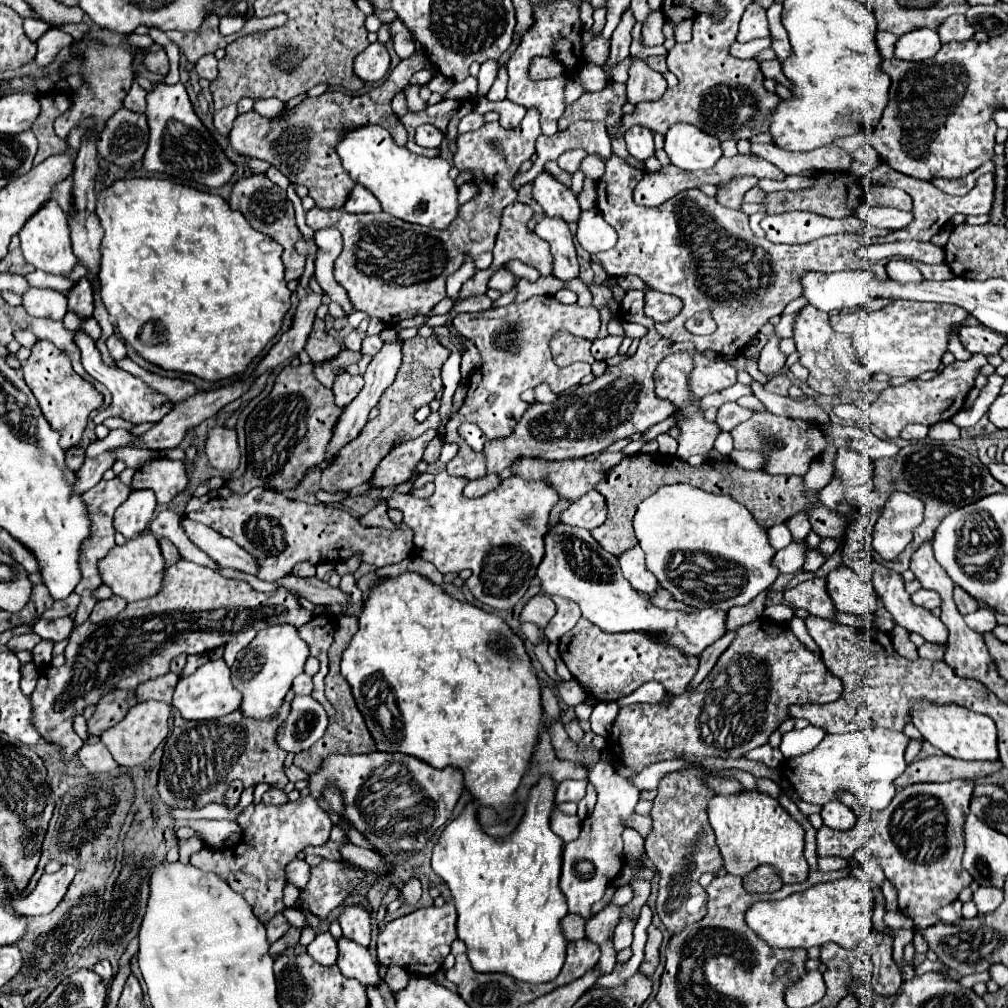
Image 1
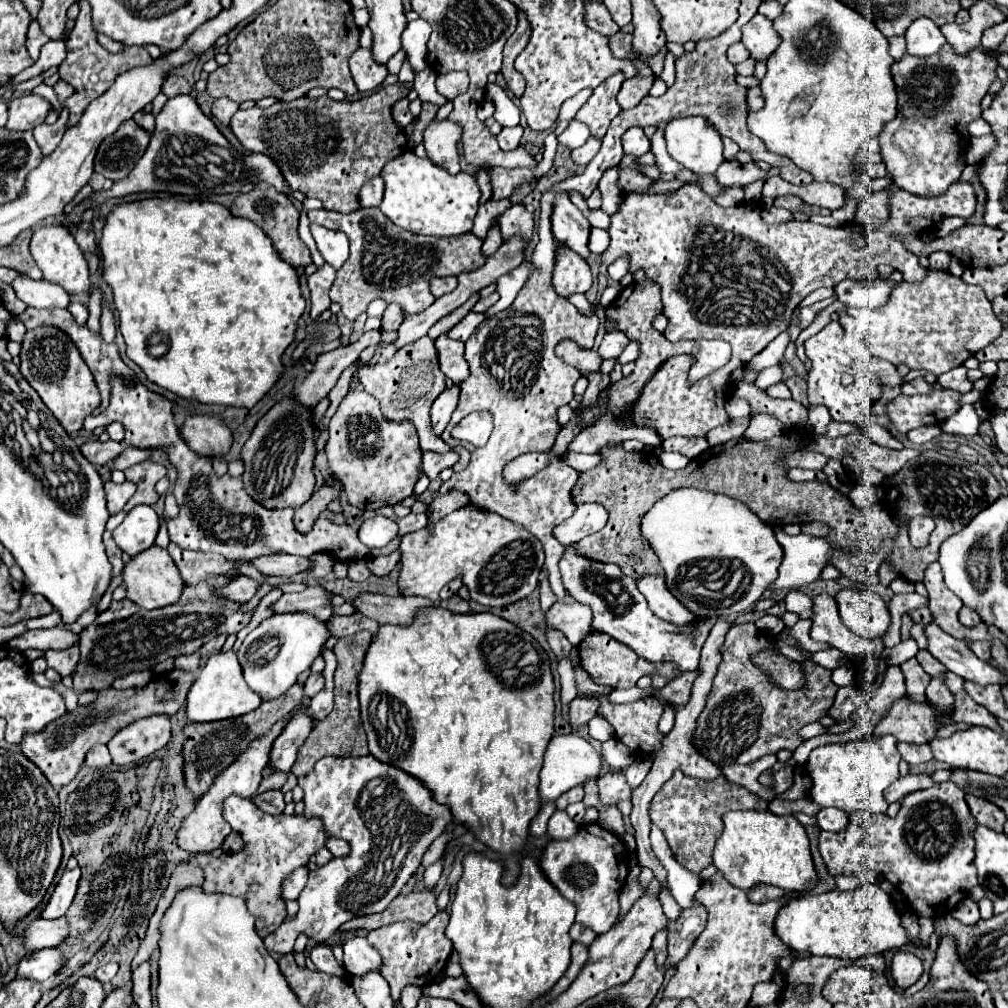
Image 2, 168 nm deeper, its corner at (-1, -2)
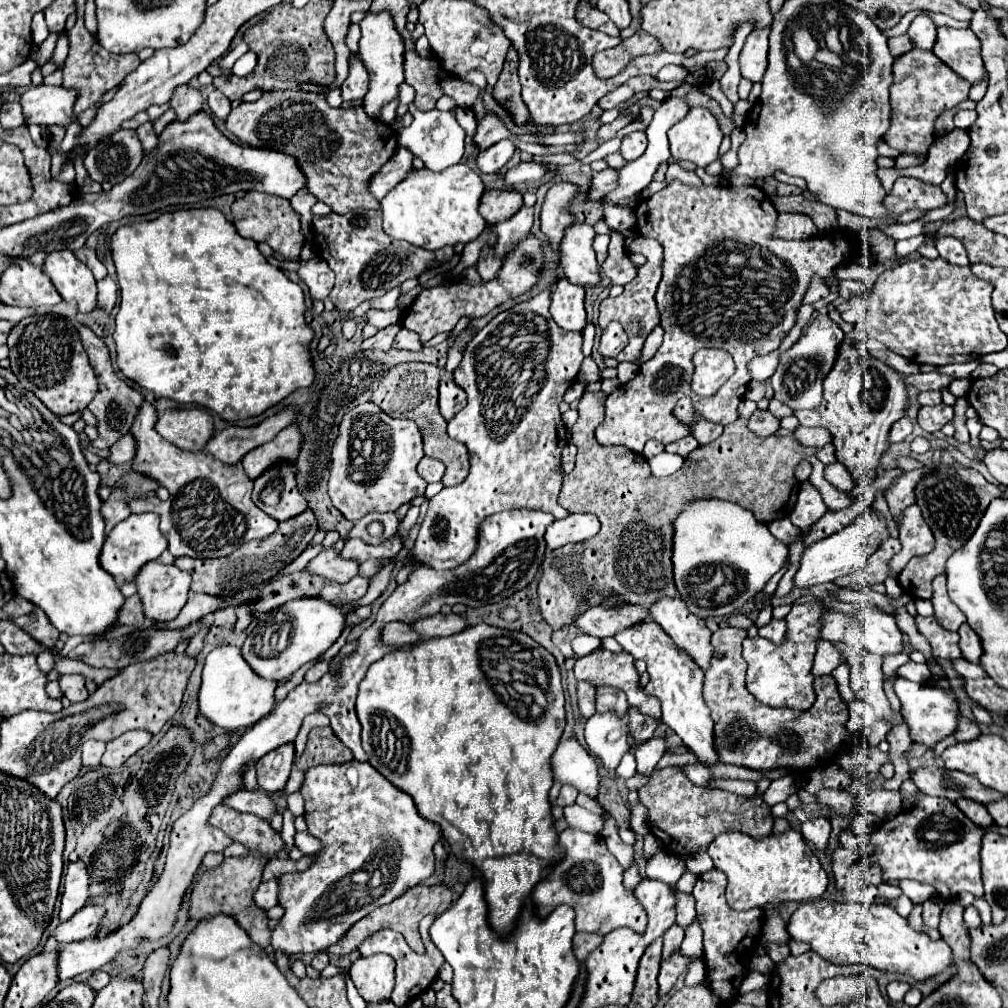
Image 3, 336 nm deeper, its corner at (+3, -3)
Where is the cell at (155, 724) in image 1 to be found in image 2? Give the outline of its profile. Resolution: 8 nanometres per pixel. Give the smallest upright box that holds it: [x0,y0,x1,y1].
[107,715,171,765]

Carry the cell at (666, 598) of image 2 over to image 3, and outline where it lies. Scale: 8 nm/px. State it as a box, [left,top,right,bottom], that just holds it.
[651,598,713,670]

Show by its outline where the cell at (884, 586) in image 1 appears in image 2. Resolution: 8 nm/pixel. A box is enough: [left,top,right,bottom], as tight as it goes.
[923,623,1007,685]

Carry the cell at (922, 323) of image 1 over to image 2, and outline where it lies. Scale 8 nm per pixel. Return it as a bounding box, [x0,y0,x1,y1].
[865,269,1003,375]

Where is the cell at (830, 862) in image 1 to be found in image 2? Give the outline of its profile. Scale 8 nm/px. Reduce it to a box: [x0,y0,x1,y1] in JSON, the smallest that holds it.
[835,875,859,891]

